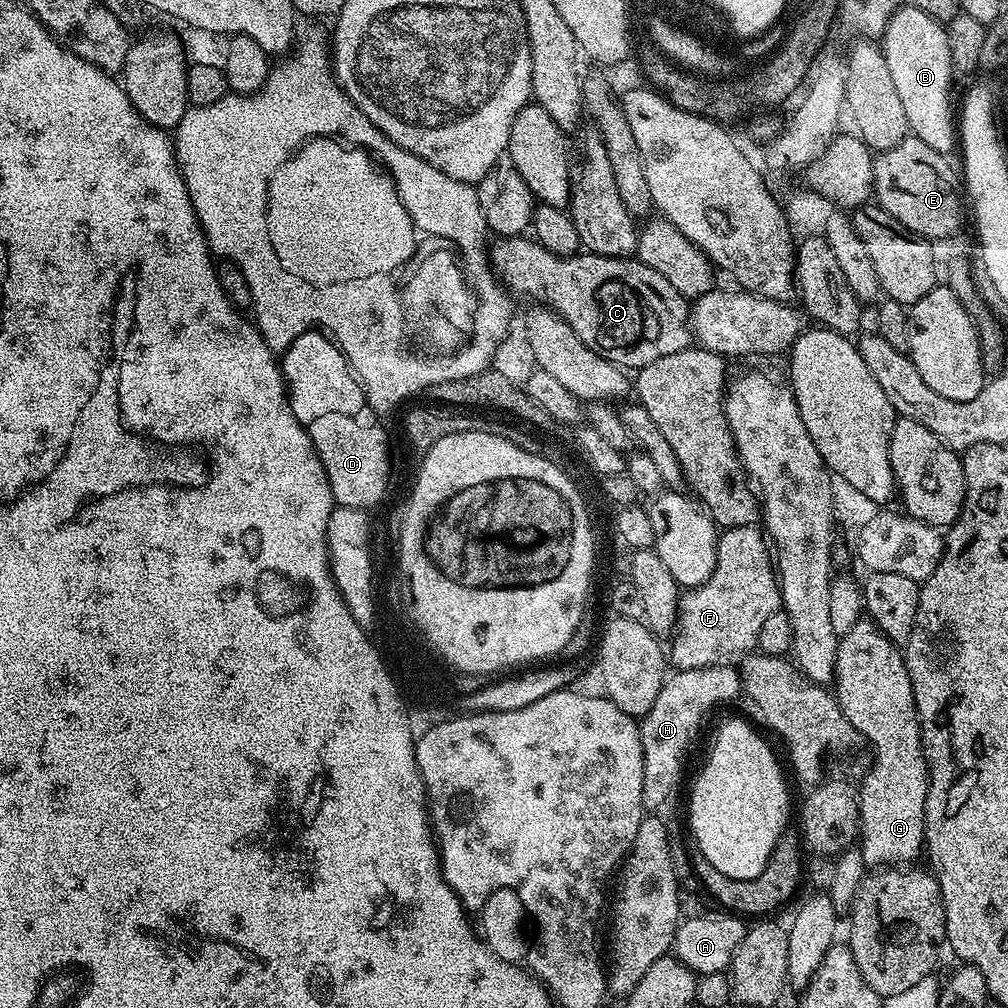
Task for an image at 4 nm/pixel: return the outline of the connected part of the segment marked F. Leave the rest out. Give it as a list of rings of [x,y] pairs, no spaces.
[[[757,525],[726,528],[719,533],[716,541],[716,565],[714,574],[697,588],[687,589],[680,598],[680,612],[676,615],[676,626],[670,648],[670,660],[676,663],[677,669],[709,668],[715,664],[723,664],[728,656],[739,657],[756,648],[758,634],[770,614],[781,611],[780,581],[774,563],[774,552],[770,540]]]

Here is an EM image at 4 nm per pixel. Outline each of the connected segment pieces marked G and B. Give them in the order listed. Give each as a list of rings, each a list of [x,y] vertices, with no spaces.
[[[862,618],[849,630],[845,636],[840,637],[838,646],[838,658],[836,659],[836,674],[834,677],[834,695],[840,704],[840,709],[846,714],[850,721],[860,733],[864,735],[867,747],[870,749],[870,760],[872,756],[872,769],[864,776],[864,785],[859,785],[858,795],[860,797],[860,834],[858,847],[864,854],[864,863],[868,866],[908,866],[913,863],[916,855],[921,855],[924,848],[924,807],[926,806],[926,794],[928,793],[928,759],[924,757],[924,747],[920,737],[920,719],[916,713],[914,702],[914,690],[910,686],[910,674],[906,670],[903,651],[878,626],[873,620]]]
[[[901,6],[888,20],[882,37],[882,47],[886,66],[890,66],[890,78],[894,78],[894,87],[898,89],[898,99],[906,110],[911,135],[926,142],[926,146],[930,146],[934,150],[945,154],[951,153],[951,148],[955,149],[958,144],[958,124],[954,119],[954,106],[952,110],[954,69],[945,25],[939,20],[930,18],[930,14],[926,14],[922,10],[911,6]]]

